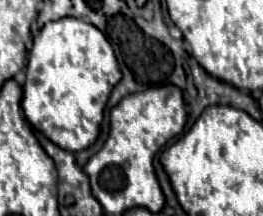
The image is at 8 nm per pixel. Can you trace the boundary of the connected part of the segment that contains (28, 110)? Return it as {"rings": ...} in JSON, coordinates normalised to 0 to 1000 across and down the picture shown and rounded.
{"rings":[[[289,79],[190,97],[160,125],[114,236],[84,514],[198,662],[251,699],[312,699],[365,653],[395,495],[456,366],[433,227],[373,125]]]}

